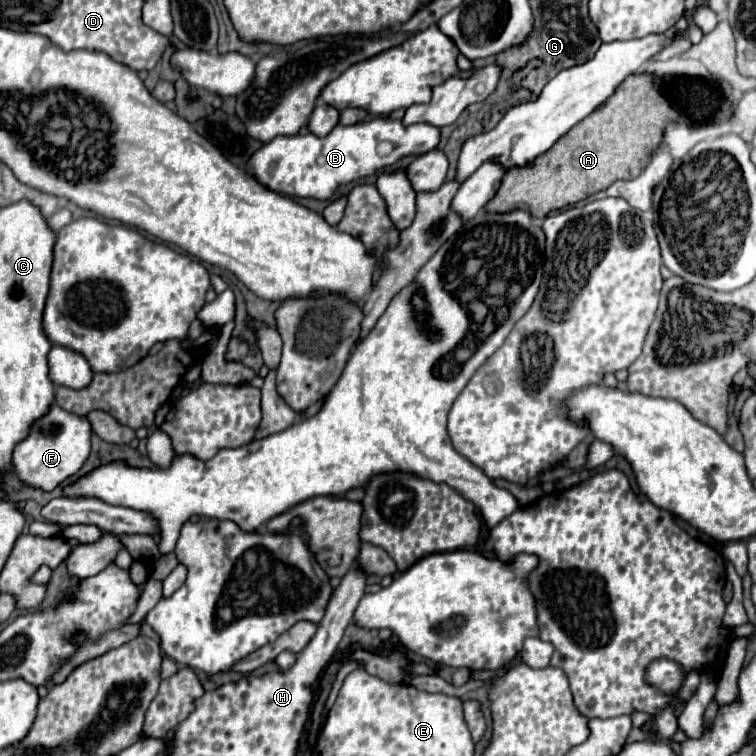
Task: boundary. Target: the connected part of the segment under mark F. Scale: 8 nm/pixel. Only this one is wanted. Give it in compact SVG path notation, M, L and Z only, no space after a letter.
M58 403L50 405L50 411L36 419L26 435L12 453L12 471L24 487L34 487L42 491L54 491L68 477L76 475L90 455L90 435L92 427L88 419L68 413L58 407Z

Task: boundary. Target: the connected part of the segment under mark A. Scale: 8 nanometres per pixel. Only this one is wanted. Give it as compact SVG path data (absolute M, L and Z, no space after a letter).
M634 73L618 85L602 107L596 107L586 119L562 135L550 151L538 155L526 167L512 167L486 209L504 213L520 203L534 217L544 219L550 211L574 205L618 179L634 179L646 169L654 151L660 147L666 125L674 121L678 121L678 111L670 105L662 89L656 87L654 77L650 73Z

